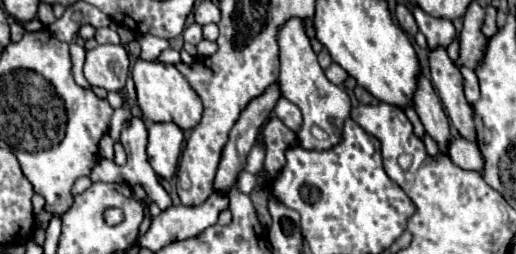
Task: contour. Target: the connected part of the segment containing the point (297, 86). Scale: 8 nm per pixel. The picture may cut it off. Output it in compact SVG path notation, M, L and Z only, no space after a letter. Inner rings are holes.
M290 18L290 20L280 28L280 32L278 32L278 46L280 46L280 78L278 78L278 82L280 82L282 96L288 98L292 104L296 104L296 106L300 108L302 116L304 116L302 128L296 132L296 138L298 138L296 146L302 146L304 150L328 150L328 148L332 148L334 144L340 142L342 124L344 124L344 120L346 120L348 114L350 114L350 96L344 92L344 88L332 84L332 82L324 76L324 70L320 68L320 64L318 64L318 60L316 60L316 54L314 54L314 50L312 50L310 38L308 38L308 34L306 34L306 30L304 30L304 22L302 22L300 18ZM314 124L318 124L318 128L328 134L326 140L318 140L318 138L312 136L310 130L312 130Z

